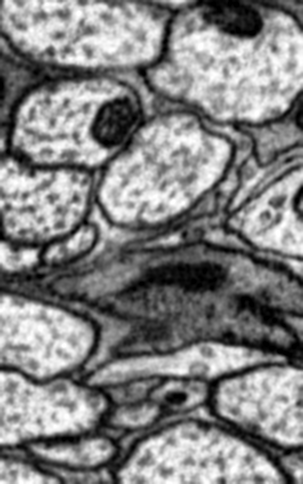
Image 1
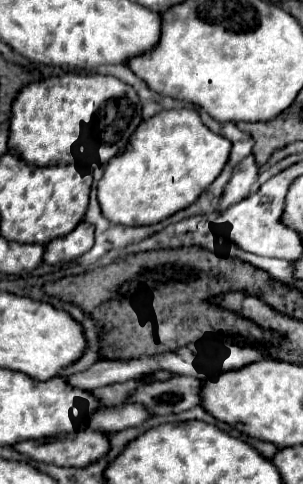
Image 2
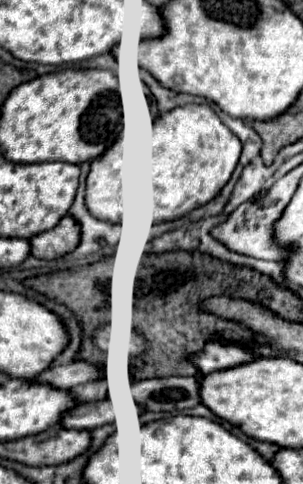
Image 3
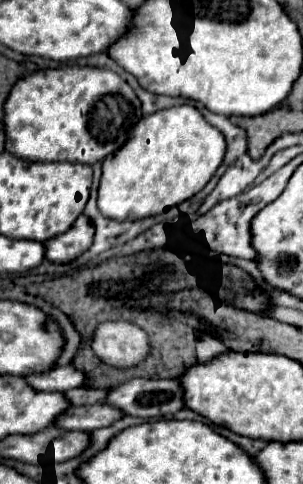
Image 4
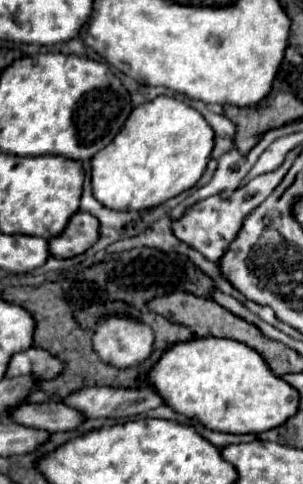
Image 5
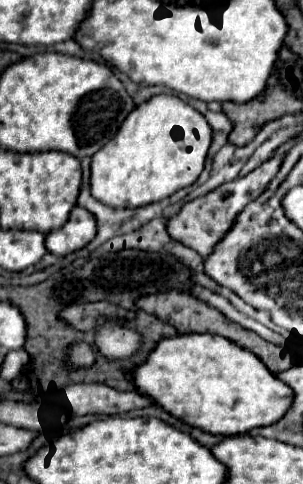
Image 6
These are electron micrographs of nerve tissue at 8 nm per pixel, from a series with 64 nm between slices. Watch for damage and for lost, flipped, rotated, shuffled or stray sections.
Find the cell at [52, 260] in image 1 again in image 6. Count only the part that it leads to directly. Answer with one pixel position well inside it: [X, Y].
[81, 229]

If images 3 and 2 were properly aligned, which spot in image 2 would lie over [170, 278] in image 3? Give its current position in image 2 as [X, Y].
[156, 275]

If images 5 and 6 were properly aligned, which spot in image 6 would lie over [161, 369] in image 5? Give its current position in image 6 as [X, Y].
[158, 369]

